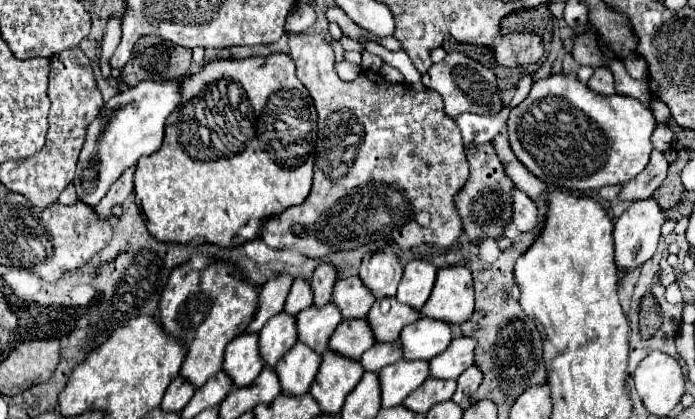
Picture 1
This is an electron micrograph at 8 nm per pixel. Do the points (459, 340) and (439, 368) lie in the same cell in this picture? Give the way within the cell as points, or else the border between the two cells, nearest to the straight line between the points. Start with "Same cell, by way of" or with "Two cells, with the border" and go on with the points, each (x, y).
Same cell, by way of (448, 354)

